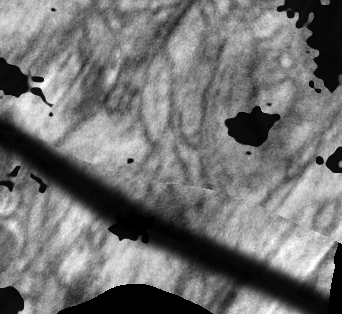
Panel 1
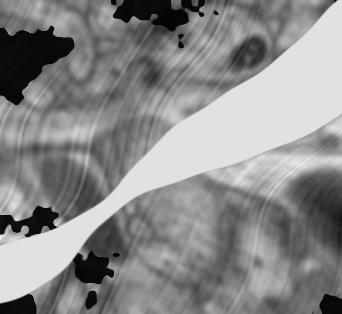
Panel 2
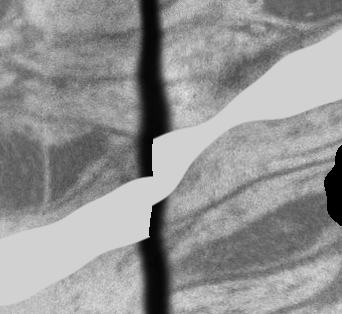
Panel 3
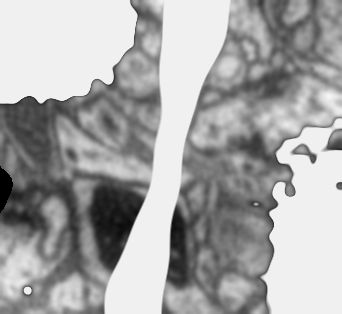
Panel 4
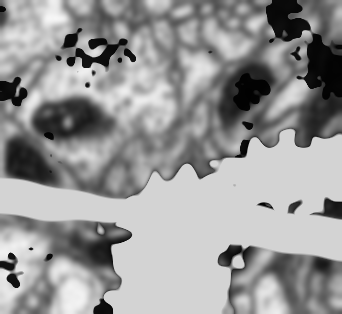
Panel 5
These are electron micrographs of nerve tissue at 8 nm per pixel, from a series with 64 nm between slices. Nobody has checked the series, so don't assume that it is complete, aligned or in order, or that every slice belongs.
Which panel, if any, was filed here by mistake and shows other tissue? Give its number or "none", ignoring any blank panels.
3

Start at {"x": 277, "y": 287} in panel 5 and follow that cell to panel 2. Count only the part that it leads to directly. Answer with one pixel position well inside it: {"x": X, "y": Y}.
{"x": 70, "y": 303}

